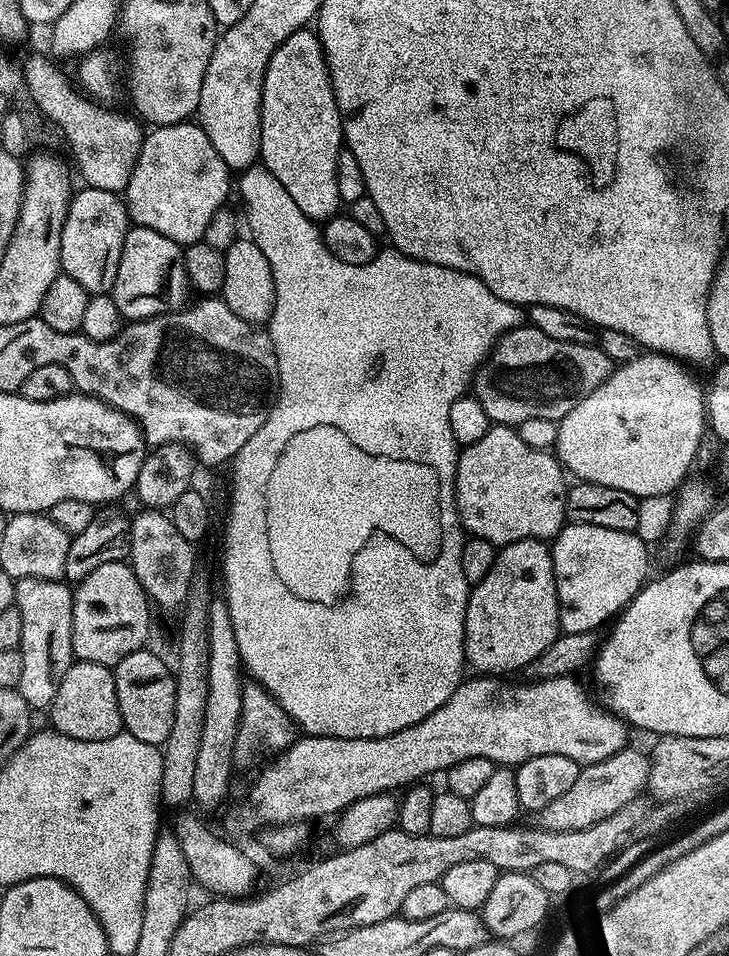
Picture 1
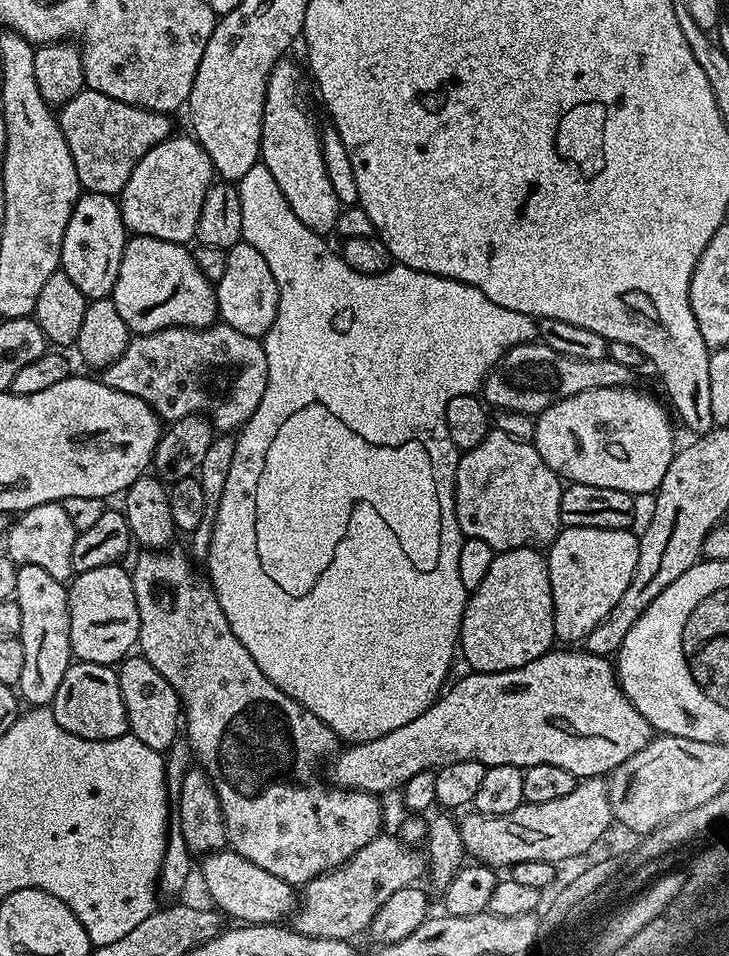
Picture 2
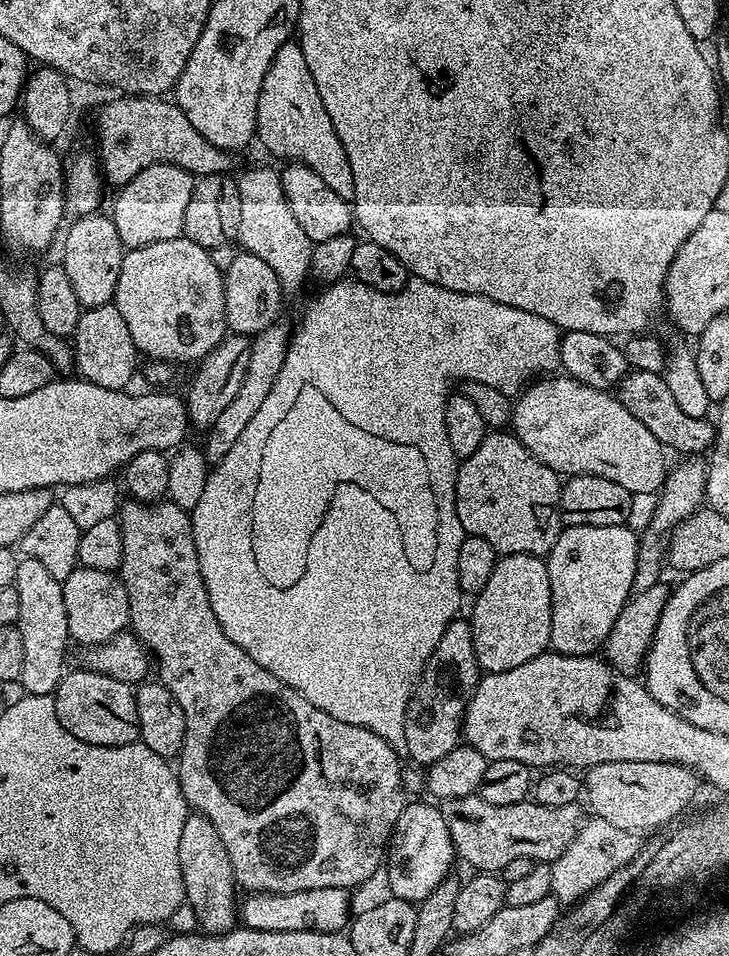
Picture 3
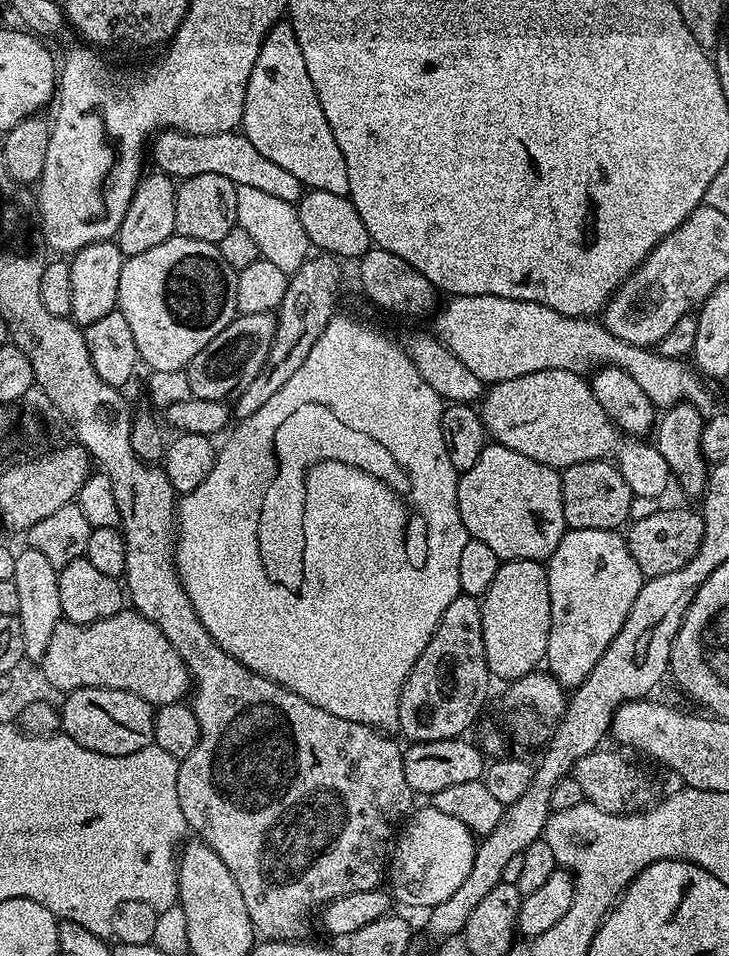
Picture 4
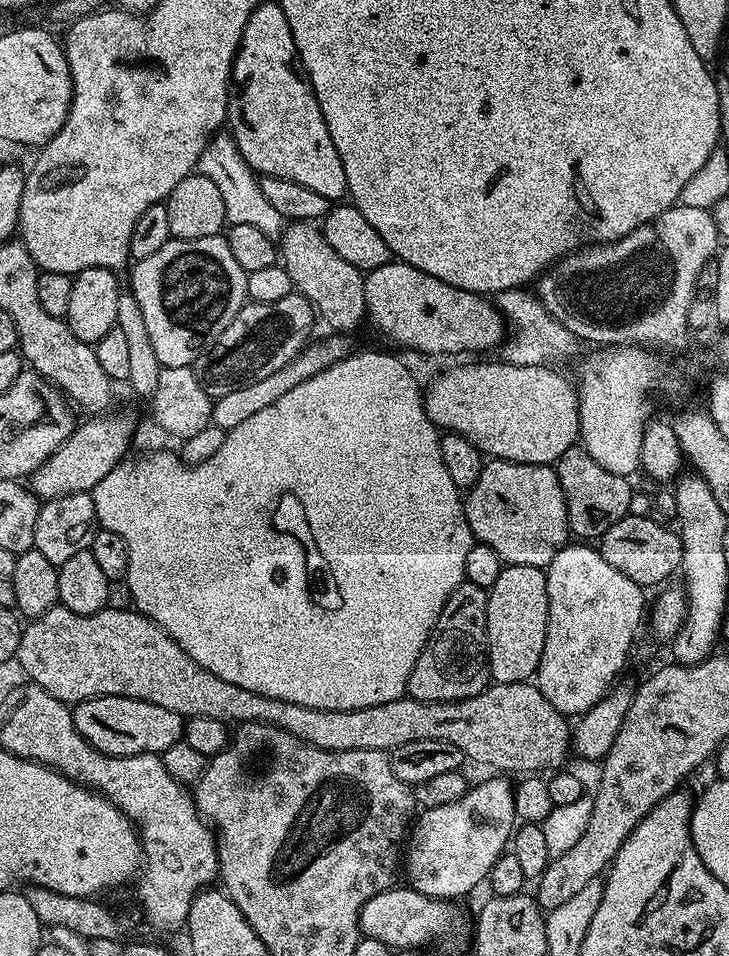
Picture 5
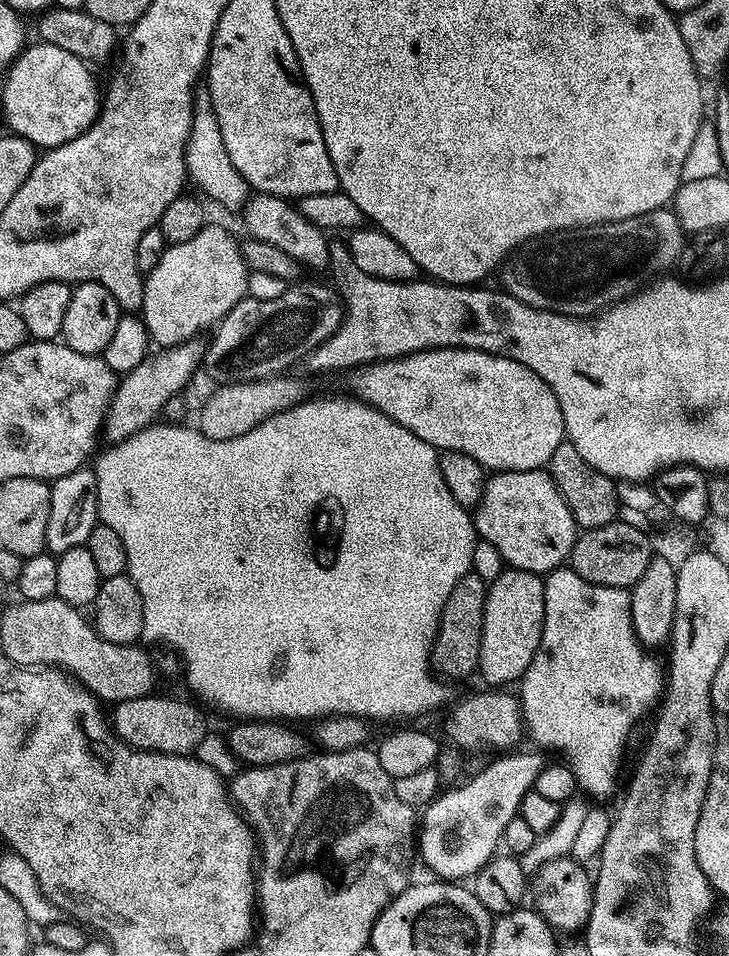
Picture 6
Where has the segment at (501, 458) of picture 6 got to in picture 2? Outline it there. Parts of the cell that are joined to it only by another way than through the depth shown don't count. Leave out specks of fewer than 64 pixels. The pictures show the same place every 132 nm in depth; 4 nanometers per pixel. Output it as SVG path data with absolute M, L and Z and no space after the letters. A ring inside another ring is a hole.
M634 389L582 390L582 394L554 402L539 413L534 443L542 462L573 484L606 486L633 494L655 493L666 478L666 470L670 470L678 443L672 437L673 421L665 405Z

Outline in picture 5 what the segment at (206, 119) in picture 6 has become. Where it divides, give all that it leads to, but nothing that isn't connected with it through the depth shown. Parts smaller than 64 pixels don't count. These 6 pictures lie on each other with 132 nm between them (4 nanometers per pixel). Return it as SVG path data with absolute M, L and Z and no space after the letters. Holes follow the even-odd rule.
M217 134L211 137L198 158L195 171L201 176L210 178L210 182L214 182L214 186L218 186L222 203L226 206L228 224L255 226L257 230L262 230L262 234L273 238L279 237L283 233L286 222L278 214L278 210L274 210L274 206L270 206L270 201L262 195L259 179L242 158L231 135Z

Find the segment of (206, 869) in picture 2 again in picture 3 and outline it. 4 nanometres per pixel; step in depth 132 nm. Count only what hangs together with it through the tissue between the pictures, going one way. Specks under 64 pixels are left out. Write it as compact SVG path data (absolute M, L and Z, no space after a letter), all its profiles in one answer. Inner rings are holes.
M315 888L290 894L252 892L239 901L238 920L243 927L263 932L339 932L349 927L349 893L343 888Z

